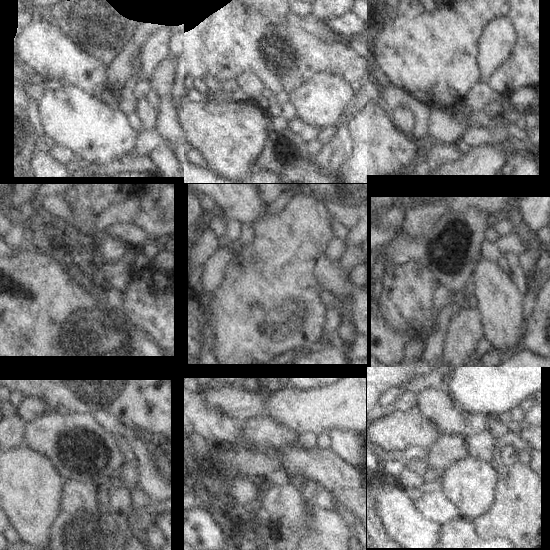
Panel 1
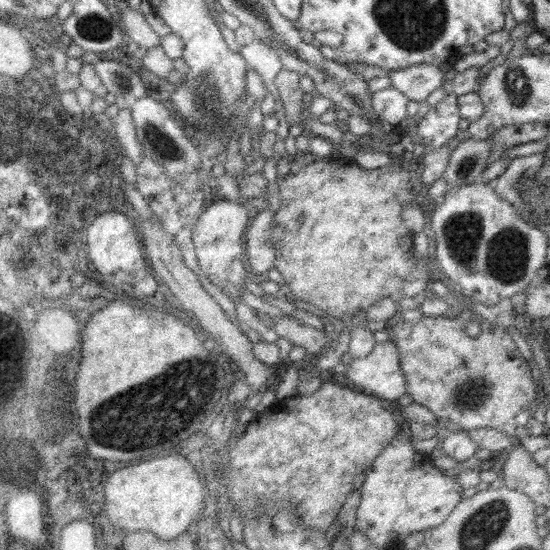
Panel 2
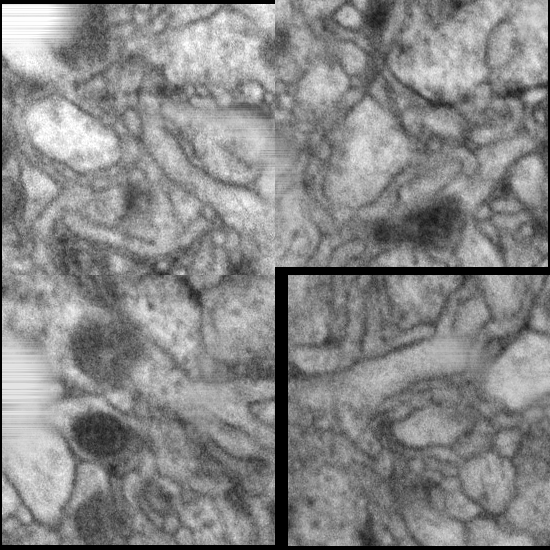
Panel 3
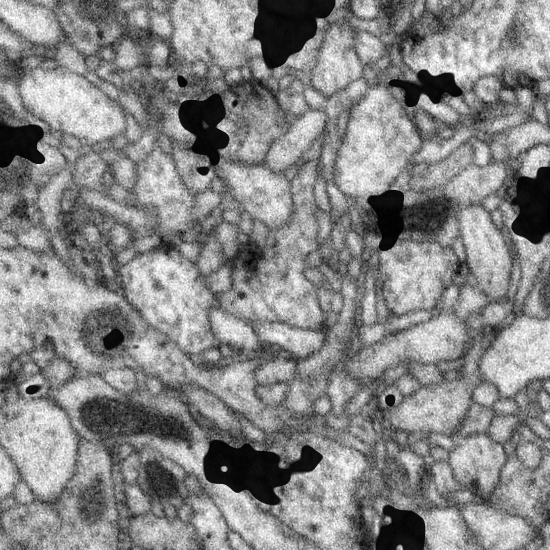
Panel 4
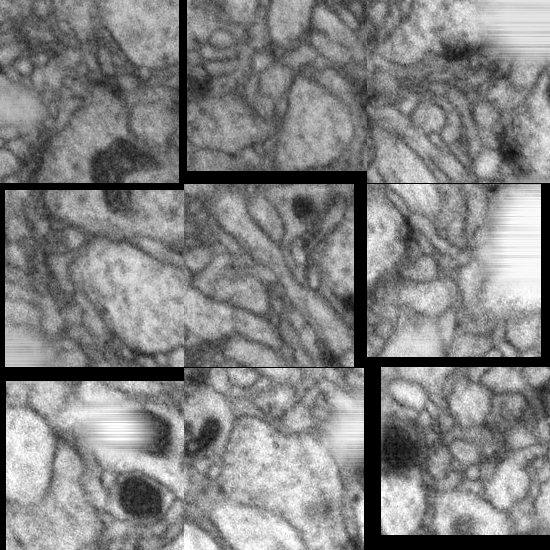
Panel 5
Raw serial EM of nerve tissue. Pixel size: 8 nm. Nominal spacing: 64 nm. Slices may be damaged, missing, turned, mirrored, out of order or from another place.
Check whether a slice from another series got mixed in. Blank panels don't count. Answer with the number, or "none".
2

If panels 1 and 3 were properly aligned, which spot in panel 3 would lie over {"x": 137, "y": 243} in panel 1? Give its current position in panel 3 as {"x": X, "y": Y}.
{"x": 149, "y": 258}

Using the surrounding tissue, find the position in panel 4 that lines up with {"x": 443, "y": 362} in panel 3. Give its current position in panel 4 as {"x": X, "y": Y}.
{"x": 437, "y": 348}

